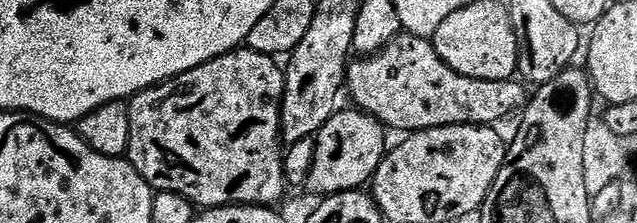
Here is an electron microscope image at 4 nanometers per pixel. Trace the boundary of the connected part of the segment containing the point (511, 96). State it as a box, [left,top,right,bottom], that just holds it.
[346,33,530,131]

